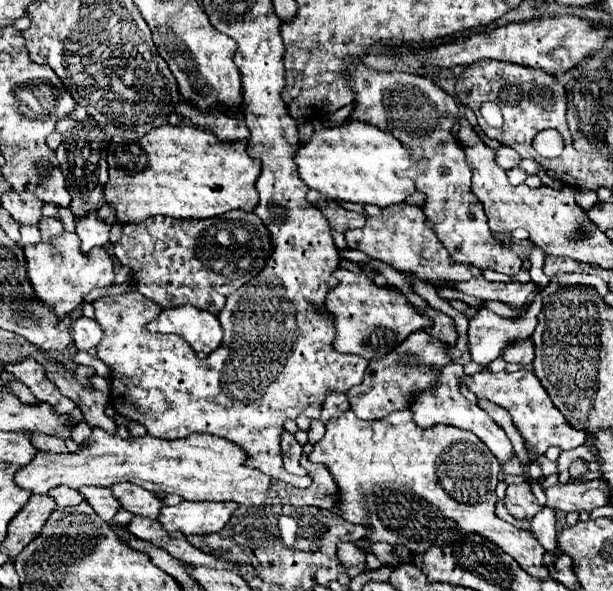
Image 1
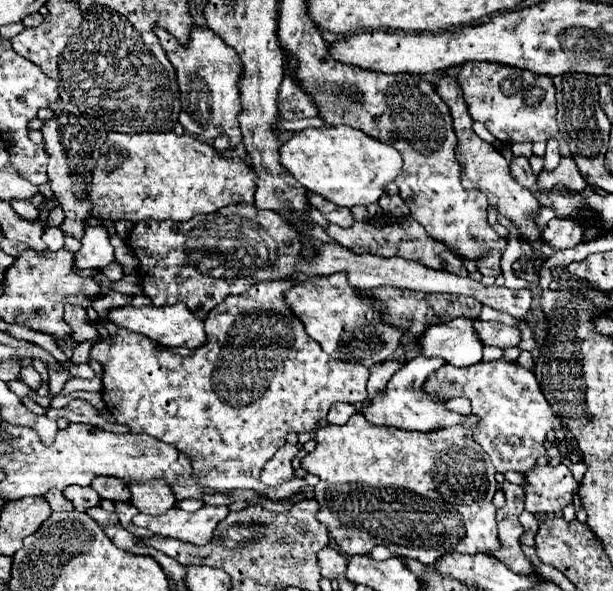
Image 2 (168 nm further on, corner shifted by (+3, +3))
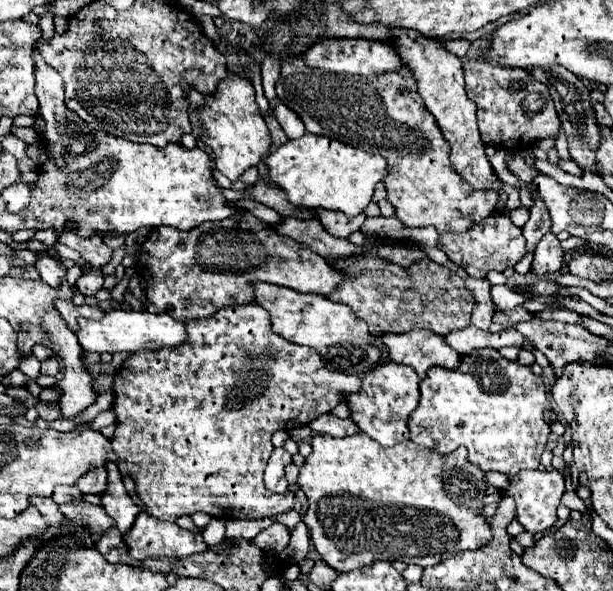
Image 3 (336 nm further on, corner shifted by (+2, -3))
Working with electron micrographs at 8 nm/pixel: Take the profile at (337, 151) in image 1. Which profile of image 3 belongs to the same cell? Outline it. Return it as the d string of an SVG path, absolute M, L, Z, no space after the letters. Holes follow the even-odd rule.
M313 133L287 141L275 149L265 163L269 169L269 181L287 195L287 201L293 207L335 209L349 217L363 213L371 201L375 185L385 175L385 159L381 159L381 155L371 155Z

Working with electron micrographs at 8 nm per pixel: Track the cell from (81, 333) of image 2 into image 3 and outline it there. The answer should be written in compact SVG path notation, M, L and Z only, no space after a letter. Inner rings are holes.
M63 299L55 301L55 309L59 311L59 315L65 319L69 327L77 327L77 317L99 319L103 315L101 309L95 305L73 305L71 301L63 301Z

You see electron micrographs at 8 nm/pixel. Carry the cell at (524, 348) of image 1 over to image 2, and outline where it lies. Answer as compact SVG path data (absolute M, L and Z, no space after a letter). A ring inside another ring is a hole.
M476 319L476 331L480 333L480 339L484 341L484 345L492 345L498 349L518 347L522 341L518 327L510 327L498 321L478 321Z

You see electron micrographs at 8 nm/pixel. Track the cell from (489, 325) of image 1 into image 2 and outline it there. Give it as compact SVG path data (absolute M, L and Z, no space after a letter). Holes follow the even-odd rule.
M458 317L450 323L432 325L418 341L422 355L442 357L456 367L470 367L482 359L482 341L474 329L474 319Z

